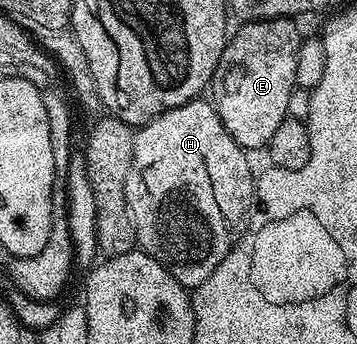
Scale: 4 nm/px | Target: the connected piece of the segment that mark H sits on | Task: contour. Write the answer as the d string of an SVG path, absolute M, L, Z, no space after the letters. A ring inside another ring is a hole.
M196 98L190 100L188 104L170 108L168 112L154 116L149 123L142 125L136 131L133 142L133 166L129 170L129 178L125 182L125 198L133 218L138 247L153 258L157 258L157 262L161 262L161 266L165 266L169 270L169 274L173 274L173 278L177 278L177 282L181 282L183 287L188 290L199 288L205 282L205 278L209 278L213 274L213 270L217 270L217 266L223 261L225 254L229 254L231 247L239 243L243 233L247 231L248 216L253 208L251 200L256 199L257 176L254 171L251 173L251 164L247 161L248 153L231 137L229 130L225 130L219 117L218 107L212 101L210 104L209 101L203 99Z

